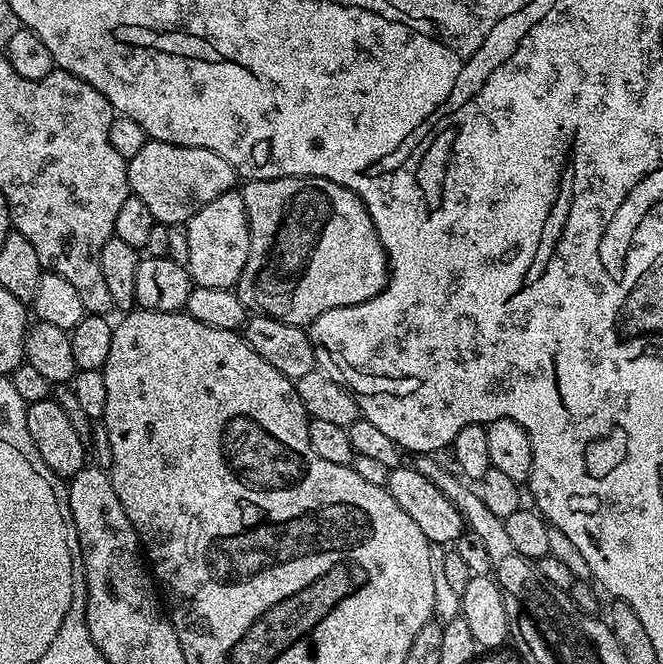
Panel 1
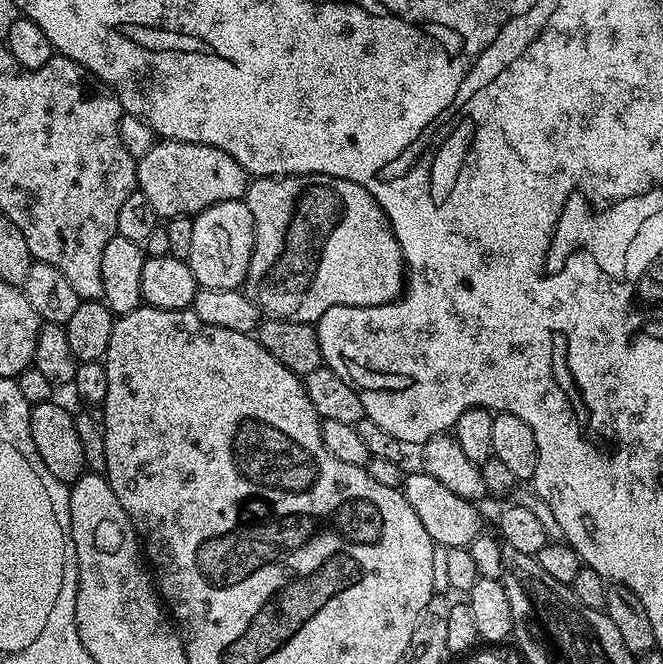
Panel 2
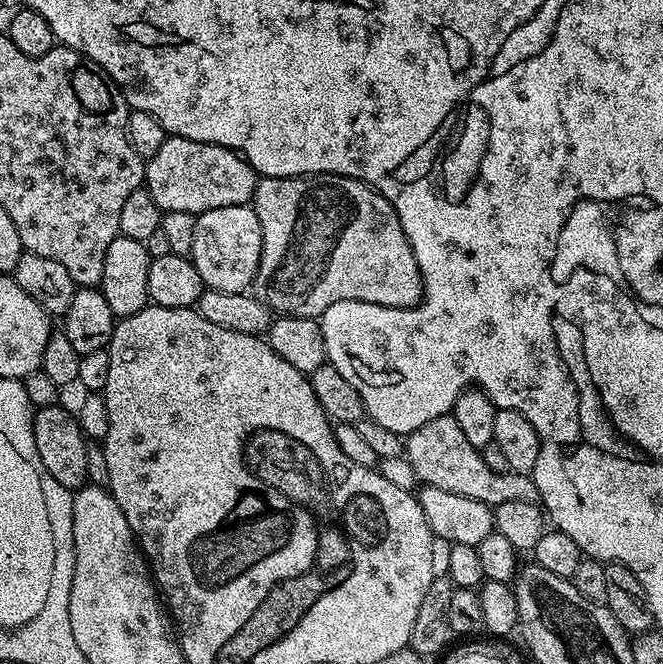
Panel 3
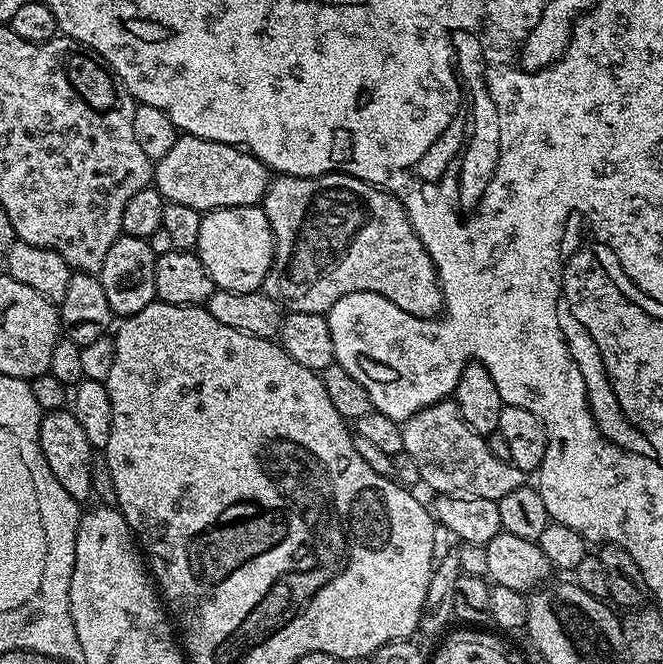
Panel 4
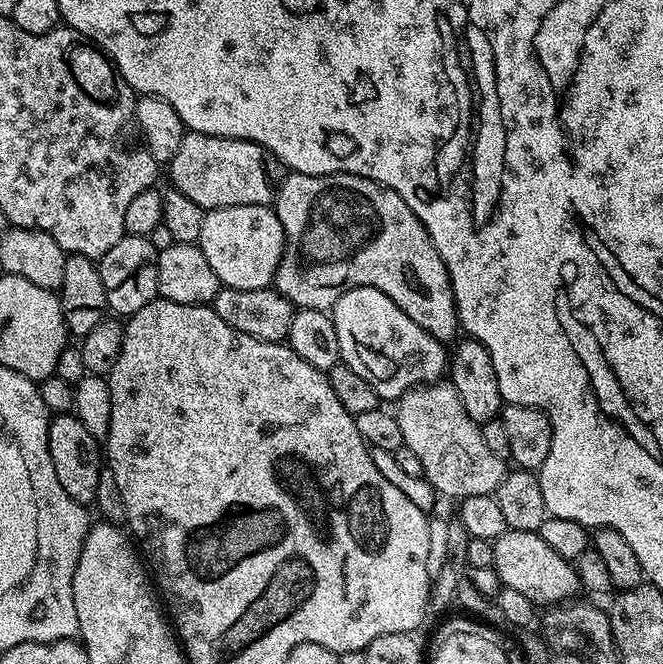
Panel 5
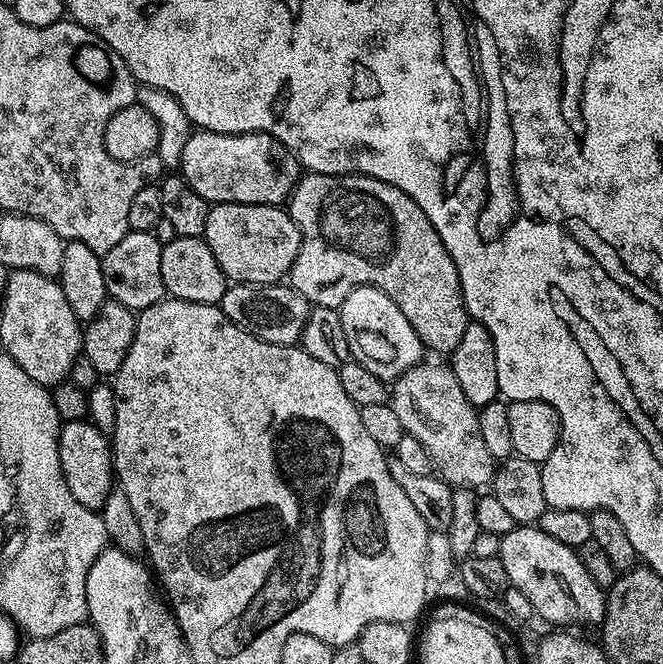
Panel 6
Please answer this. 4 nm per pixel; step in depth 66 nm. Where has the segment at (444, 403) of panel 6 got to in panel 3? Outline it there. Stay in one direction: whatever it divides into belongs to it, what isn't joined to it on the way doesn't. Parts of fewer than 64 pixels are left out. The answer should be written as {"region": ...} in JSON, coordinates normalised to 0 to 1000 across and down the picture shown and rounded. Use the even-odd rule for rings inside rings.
{"region":[[[680,623],[655,630],[655,636],[643,636],[643,642],[620,651],[612,660],[612,685],[635,730],[661,733],[741,762],[783,753],[814,759],[811,732],[802,724],[801,715],[771,708],[762,712],[739,708],[730,694],[729,679],[703,666],[701,655]]]}

